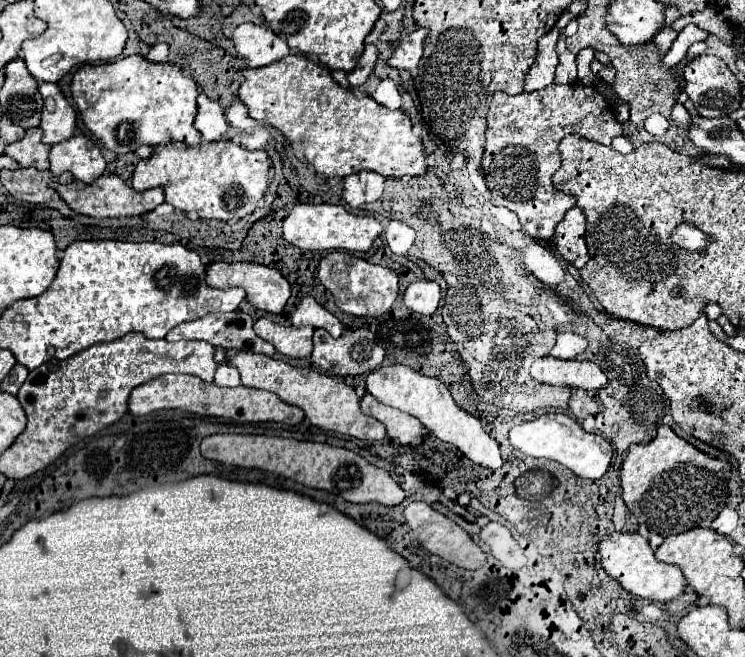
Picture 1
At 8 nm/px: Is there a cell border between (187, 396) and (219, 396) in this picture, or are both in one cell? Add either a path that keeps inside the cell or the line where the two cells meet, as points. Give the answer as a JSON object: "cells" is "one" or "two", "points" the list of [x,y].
{"cells":"one","points":[[203,400]]}

